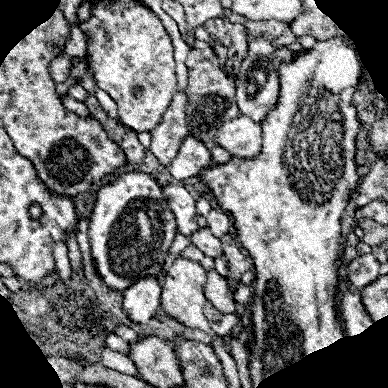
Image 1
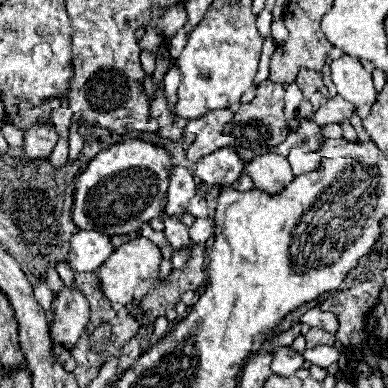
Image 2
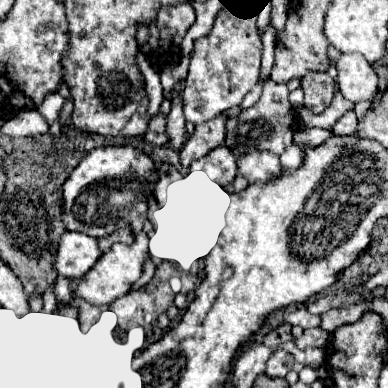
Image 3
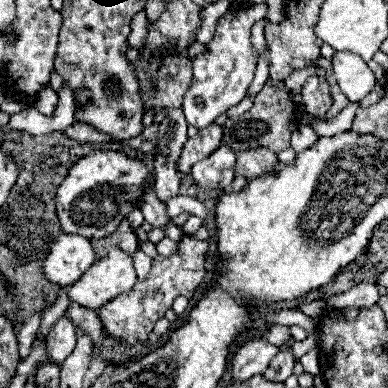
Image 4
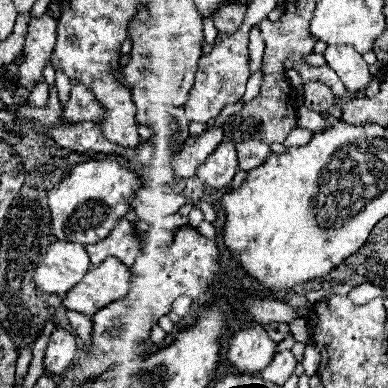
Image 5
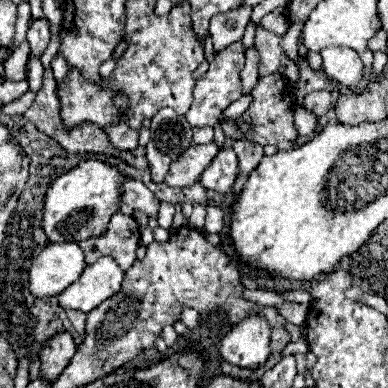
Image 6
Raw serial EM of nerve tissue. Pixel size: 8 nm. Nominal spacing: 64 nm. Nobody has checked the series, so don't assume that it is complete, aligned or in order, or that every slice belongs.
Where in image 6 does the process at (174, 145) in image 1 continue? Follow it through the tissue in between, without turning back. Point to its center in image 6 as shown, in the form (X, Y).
(184, 173)

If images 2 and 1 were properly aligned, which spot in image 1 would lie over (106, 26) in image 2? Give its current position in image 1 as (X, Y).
(27, 112)

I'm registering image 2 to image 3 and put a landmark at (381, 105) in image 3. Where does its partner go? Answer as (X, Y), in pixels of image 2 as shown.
(374, 104)

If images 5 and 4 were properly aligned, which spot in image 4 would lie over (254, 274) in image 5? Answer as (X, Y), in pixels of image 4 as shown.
(254, 278)

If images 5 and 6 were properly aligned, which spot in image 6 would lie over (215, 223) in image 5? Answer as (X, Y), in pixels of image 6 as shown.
(215, 227)

